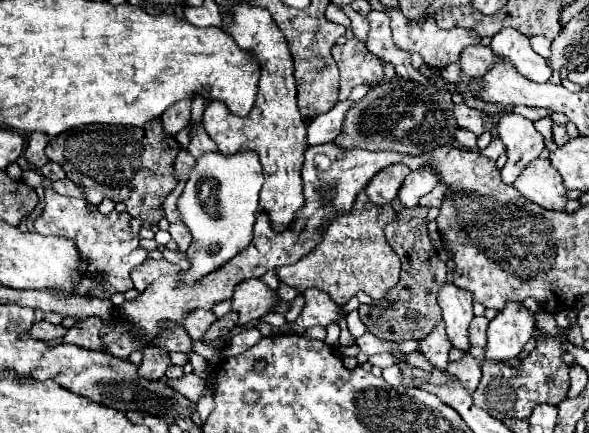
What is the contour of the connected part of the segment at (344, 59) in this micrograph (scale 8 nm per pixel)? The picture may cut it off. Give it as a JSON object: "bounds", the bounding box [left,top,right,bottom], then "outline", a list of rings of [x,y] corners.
{"bounds":[332,38,384,100],"outline":[[[356,38],[346,44],[334,44],[332,56],[340,68],[340,100],[346,100],[350,90],[358,84],[378,84],[384,80],[382,64],[372,56],[362,42]]]}

